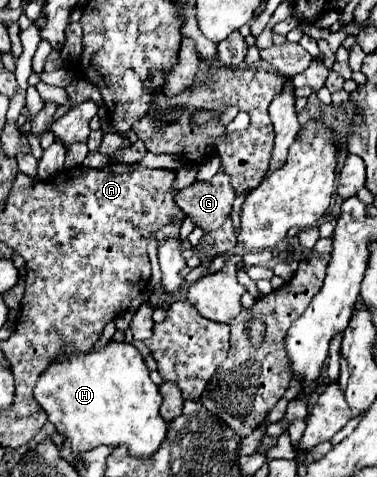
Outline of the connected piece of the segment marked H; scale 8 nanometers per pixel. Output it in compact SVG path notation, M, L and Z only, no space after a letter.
M109 342L97 352L91 350L87 354L69 354L67 358L55 360L35 384L35 400L47 412L55 430L71 444L71 452L75 456L97 446L127 446L129 456L149 458L153 452L157 452L157 448L161 448L161 440L167 436L169 422L161 420L159 386L151 380L141 352L127 342Z

